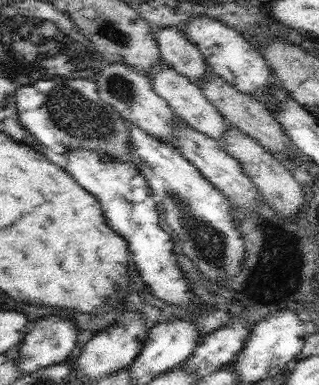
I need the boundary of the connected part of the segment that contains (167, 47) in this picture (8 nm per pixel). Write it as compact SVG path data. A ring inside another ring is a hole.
M153 26L152 34L158 42L161 59L169 67L193 82L204 80L208 76L208 64L199 52L199 47L195 46L184 32L176 27Z

